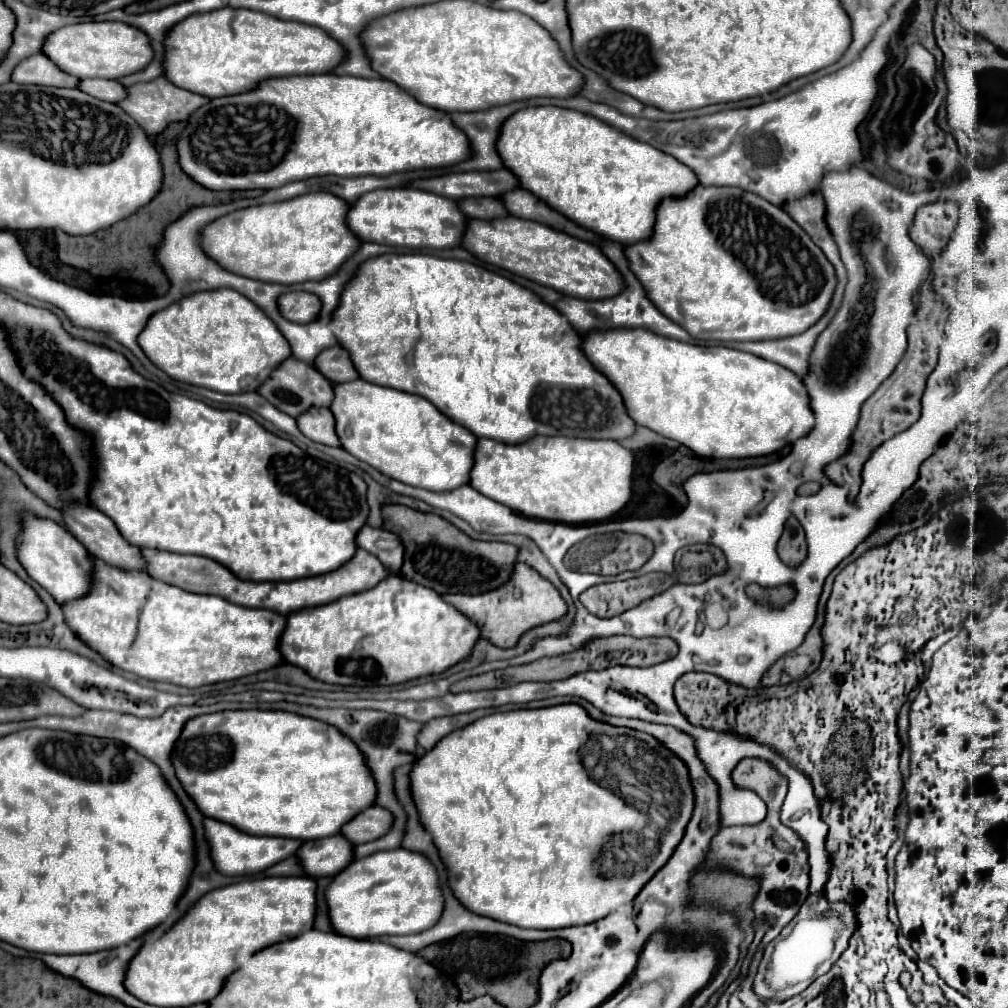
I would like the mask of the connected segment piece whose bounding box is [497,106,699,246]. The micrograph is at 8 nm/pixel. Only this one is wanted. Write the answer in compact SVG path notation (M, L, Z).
M557 106L527 108L511 116L507 120L507 126L503 126L497 150L505 166L513 174L519 174L523 188L535 192L537 198L543 198L543 202L551 204L575 224L595 230L597 234L603 234L603 238L615 240L625 246L645 242L653 236L655 212L665 198L681 198L699 184L695 172L673 156L653 148L647 142L629 138L621 130L615 130L595 116Z

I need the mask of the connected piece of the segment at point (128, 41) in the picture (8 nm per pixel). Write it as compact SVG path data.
M85 22L65 26L47 38L47 46L43 46L43 54L47 54L55 64L61 66L63 72L75 74L77 78L109 78L117 80L135 72L141 72L149 66L153 58L151 38L143 34L143 30L129 26L125 22Z

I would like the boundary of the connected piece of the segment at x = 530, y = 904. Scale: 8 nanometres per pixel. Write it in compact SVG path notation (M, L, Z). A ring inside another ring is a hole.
M559 704L559 706L551 706L551 708L495 712L485 718L475 720L473 724L469 724L461 730L447 734L443 740L437 742L437 746L431 752L427 752L421 760L415 762L413 772L411 772L411 790L413 790L413 798L415 798L415 804L421 814L421 822L427 830L427 834L433 838L435 846L439 848L443 862L447 864L449 886L453 888L455 896L463 902L463 906L467 906L475 914L489 916L493 920L501 920L501 922L507 922L507 924L513 924L519 928L541 928L541 930L591 924L591 922L605 918L607 914L619 910L623 904L631 902L639 894L639 890L643 890L643 886L673 856L675 848L683 840L685 828L687 828L693 808L695 808L695 794L693 794L693 786L691 786L689 768L675 752L671 752L667 746L659 744L653 736L635 732L633 728L613 728L605 722L595 722L579 704ZM631 832L637 834L639 840L631 840Z

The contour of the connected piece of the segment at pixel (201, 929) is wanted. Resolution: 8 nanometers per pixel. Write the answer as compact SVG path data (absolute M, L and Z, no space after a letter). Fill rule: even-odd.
M287 876L287 878L259 878L229 884L225 888L211 890L205 894L171 930L151 944L143 944L137 956L131 960L127 970L127 990L143 1002L155 1006L193 1006L209 1002L221 992L225 980L239 970L239 966L255 952L273 946L277 942L291 940L303 932L313 930L317 914L317 882L309 876Z

